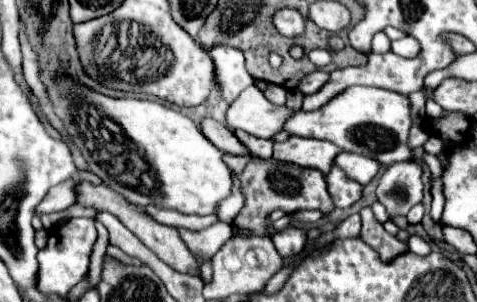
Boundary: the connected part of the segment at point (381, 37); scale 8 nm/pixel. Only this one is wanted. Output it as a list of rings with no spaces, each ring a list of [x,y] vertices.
[[[377,32],[373,36],[373,52],[389,52],[391,50],[391,40],[387,38],[385,32]]]

